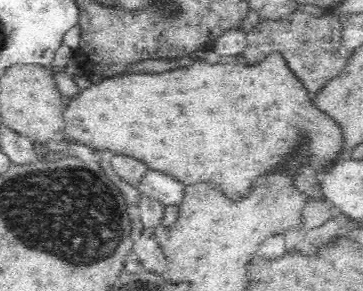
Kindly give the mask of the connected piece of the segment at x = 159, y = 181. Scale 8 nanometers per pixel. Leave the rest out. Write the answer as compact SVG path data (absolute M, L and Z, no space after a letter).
M148 169L134 187L138 188L140 194L154 198L166 206L175 205L182 201L184 184L162 171Z

